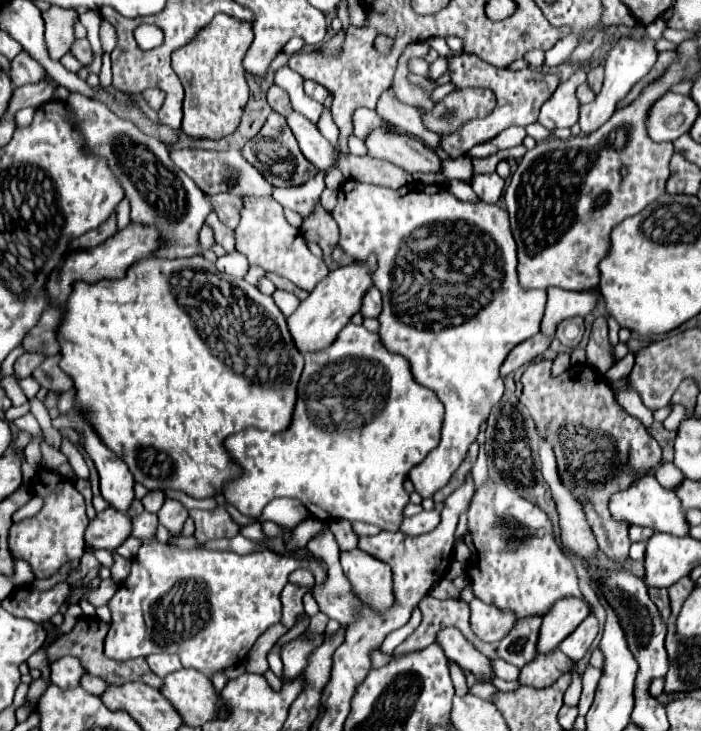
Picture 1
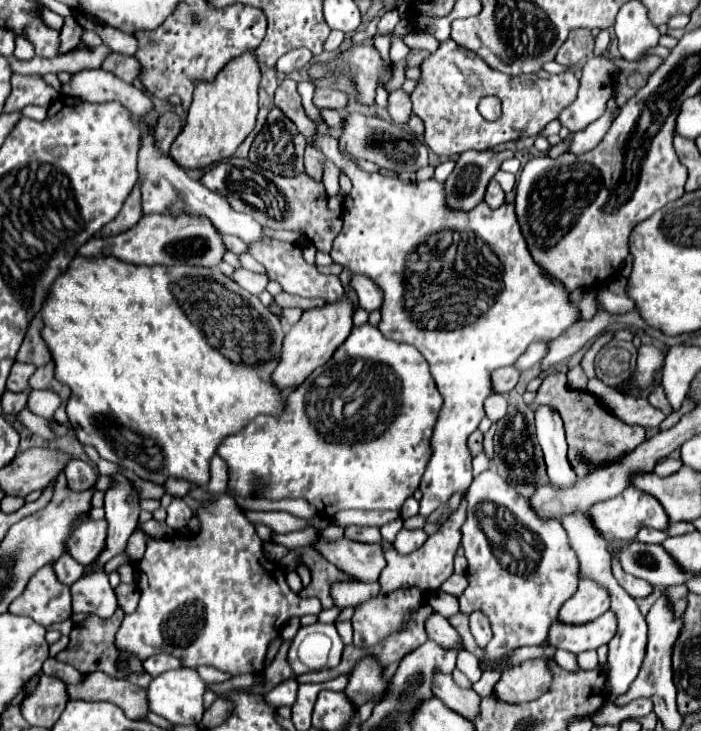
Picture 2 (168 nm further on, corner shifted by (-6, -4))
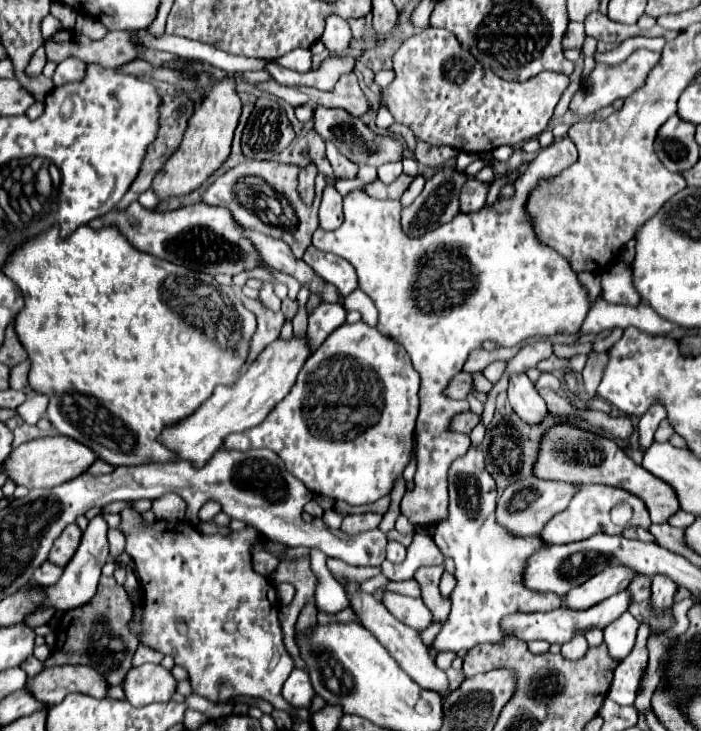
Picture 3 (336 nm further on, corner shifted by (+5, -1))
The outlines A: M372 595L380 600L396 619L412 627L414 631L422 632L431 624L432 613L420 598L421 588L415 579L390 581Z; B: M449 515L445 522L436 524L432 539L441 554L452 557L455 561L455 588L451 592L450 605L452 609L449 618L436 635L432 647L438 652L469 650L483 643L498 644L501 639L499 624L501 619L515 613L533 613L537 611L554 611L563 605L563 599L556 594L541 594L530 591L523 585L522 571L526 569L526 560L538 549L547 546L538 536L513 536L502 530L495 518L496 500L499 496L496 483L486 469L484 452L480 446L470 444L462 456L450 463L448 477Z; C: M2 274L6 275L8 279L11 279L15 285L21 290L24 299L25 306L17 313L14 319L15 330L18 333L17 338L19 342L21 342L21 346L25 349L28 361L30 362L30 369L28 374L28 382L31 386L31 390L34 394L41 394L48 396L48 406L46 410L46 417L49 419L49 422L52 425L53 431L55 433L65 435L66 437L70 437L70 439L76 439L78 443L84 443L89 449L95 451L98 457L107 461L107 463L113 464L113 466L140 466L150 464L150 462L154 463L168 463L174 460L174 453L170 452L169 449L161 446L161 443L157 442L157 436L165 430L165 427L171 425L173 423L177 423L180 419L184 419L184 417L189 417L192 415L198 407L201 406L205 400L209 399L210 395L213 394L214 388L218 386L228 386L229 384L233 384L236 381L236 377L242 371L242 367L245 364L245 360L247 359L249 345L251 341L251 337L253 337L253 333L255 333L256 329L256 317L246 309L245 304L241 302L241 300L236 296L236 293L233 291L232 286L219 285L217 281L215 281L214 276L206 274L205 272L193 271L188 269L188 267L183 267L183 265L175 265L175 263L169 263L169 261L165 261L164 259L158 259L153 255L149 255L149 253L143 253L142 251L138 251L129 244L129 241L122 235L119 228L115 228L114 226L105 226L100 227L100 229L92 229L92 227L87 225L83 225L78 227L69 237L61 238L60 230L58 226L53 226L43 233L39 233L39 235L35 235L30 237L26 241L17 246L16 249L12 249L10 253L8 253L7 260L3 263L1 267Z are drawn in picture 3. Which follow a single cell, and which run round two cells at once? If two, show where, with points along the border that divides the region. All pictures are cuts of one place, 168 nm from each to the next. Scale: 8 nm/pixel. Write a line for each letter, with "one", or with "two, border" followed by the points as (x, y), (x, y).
A: two, border (419, 598), (387, 590), (380, 600)
B: one
C: one

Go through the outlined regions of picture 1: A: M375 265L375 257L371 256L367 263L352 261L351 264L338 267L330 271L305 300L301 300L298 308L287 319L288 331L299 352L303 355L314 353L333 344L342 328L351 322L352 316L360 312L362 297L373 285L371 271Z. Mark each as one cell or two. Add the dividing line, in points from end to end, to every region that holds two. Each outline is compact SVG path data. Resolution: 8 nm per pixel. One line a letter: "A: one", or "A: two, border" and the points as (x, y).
A: one

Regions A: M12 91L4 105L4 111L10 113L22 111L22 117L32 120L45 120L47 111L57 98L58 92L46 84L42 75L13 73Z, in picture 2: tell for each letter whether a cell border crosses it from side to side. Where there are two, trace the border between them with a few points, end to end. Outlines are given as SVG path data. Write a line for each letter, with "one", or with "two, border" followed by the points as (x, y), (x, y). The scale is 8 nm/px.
A: two, border (47, 109), (37, 104), (29, 104), (20, 110)

